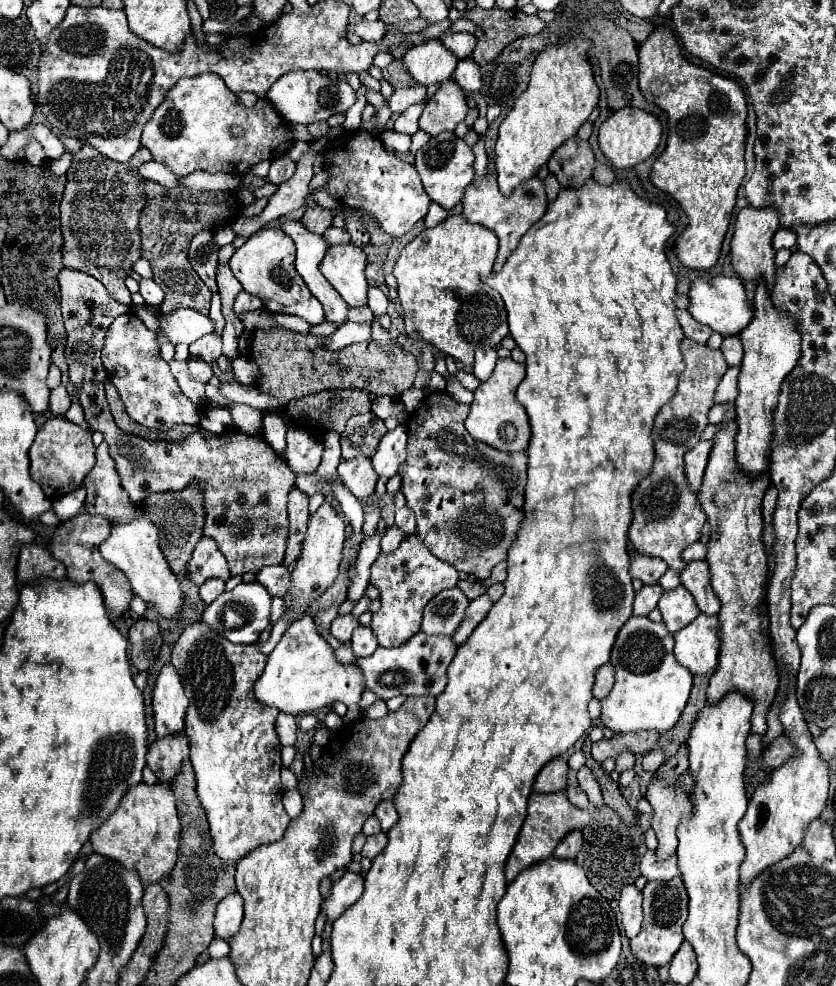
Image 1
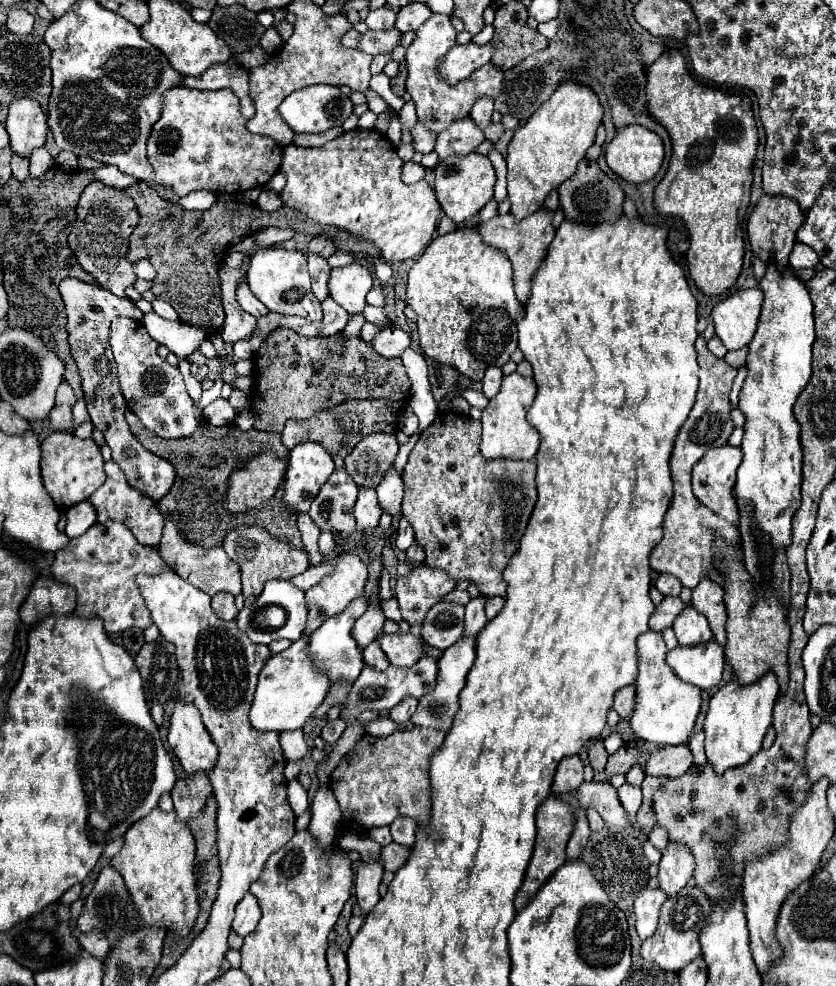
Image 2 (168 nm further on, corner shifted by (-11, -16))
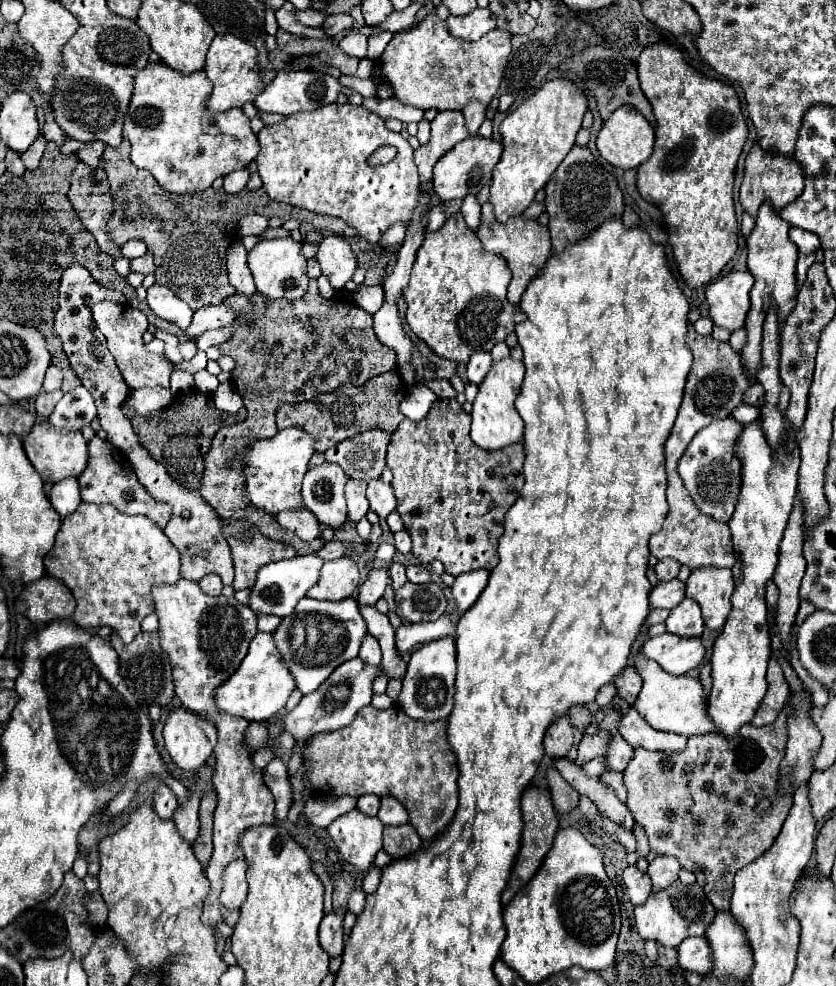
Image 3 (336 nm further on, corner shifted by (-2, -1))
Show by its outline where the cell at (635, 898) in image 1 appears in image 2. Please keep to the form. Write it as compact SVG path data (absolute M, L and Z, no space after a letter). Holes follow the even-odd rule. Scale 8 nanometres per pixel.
M645 888L641 896L635 900L635 918L637 918L637 934L641 940L647 940L653 936L657 928L657 918L659 918L659 908L667 900L667 894L661 890L651 890Z

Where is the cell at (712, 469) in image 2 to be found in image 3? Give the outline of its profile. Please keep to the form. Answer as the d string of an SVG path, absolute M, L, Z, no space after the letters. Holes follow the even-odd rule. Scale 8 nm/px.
M726 417L722 421L710 423L708 427L704 427L702 431L696 433L696 437L688 445L686 453L680 457L678 467L676 467L684 487L688 489L692 501L696 503L696 507L704 515L710 515L712 519L716 519L720 523L730 521L738 495L740 495L742 467L740 467L738 455L734 453L734 447L736 447L736 441L738 441L742 429L744 429L744 425L738 423L734 417Z

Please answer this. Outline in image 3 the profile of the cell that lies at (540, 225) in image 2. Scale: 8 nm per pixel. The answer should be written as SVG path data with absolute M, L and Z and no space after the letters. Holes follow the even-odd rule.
M518 215L518 217L512 217L508 223L498 223L498 221L494 225L482 223L480 229L476 231L476 235L478 235L478 239L482 241L482 245L488 253L500 255L506 261L506 265L510 267L512 281L508 285L508 301L512 305L518 305L520 299L522 299L522 293L528 287L528 283L544 269L544 265L546 265L546 261L552 253L548 229L542 227L540 223L536 223L534 219L522 219Z

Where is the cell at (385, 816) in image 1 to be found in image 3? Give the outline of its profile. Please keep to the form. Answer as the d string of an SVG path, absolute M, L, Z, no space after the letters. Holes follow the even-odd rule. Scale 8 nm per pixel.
M382 797L378 817L382 819L384 825L402 825L408 823L408 813L404 805L396 797Z

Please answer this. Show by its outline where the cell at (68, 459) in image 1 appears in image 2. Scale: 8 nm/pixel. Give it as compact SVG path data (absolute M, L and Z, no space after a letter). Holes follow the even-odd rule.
M53 432L41 442L41 450L43 450L41 458L43 486L59 510L61 508L67 510L77 502L89 500L89 496L105 482L103 456L99 446L91 438L83 440L71 432Z

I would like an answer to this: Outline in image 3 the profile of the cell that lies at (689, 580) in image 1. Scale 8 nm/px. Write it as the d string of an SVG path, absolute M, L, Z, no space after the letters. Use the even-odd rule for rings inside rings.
M702 567L692 571L686 581L686 597L694 599L710 629L722 629L732 609L730 597L734 591L732 571L718 567Z

